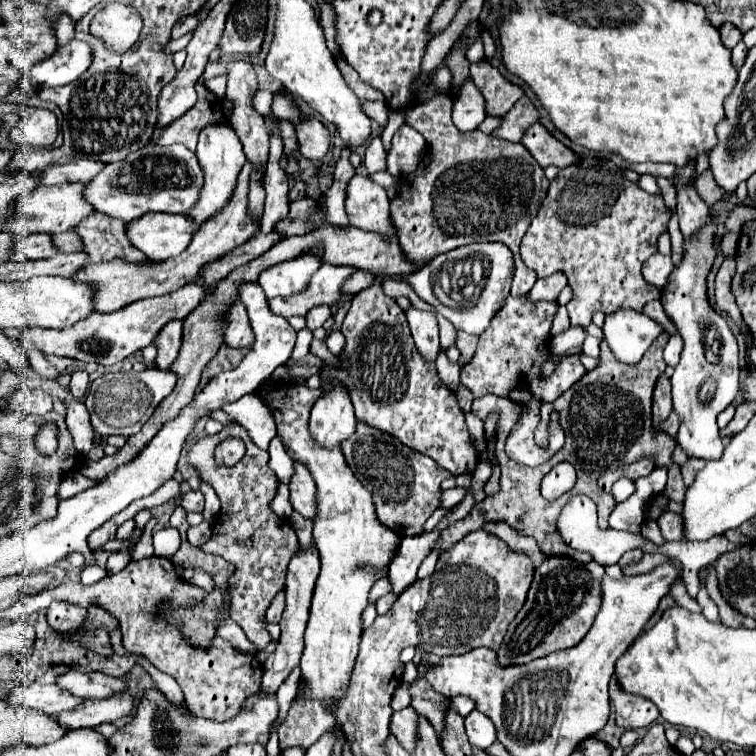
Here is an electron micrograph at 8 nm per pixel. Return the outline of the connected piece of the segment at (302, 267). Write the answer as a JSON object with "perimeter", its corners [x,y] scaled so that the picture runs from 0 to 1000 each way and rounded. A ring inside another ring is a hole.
{"perimeter":[[[405,335],[405,340],[394,340],[389,345],[362,351],[362,356],[352,356],[341,374],[354,396],[394,390],[407,382],[407,374],[423,351],[426,348],[421,345],[421,335]]]}

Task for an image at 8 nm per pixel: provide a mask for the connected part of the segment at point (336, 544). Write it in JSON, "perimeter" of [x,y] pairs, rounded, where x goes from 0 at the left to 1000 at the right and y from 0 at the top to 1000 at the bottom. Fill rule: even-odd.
{"perimeter":[[[373,509],[354,522],[344,522],[357,538],[368,575],[376,583],[381,602],[389,610],[399,610],[418,639],[418,684],[415,684],[415,718],[423,729],[423,763],[418,769],[410,819],[402,837],[402,866],[397,874],[402,896],[405,925],[389,927],[378,954],[368,964],[370,991],[389,985],[410,988],[426,970],[444,959],[442,948],[431,940],[444,930],[458,911],[463,898],[474,851],[479,840],[479,811],[487,800],[487,784],[492,774],[513,761],[516,742],[529,721],[529,708],[503,694],[495,679],[492,655],[468,631],[466,620],[458,615],[450,594],[421,594],[410,583],[407,552],[415,530],[426,522],[426,515],[410,515],[405,509]]]}

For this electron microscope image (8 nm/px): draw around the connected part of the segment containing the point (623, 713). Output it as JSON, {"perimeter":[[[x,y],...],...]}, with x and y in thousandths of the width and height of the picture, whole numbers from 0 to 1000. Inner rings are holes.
{"perimeter":[[[810,896],[807,901],[807,925],[815,938],[815,956],[825,964],[847,964],[862,959],[873,943],[862,927],[841,919],[831,919],[820,906],[817,898]]]}

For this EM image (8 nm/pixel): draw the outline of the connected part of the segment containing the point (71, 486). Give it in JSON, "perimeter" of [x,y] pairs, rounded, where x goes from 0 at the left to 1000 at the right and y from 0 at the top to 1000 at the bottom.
{"perimeter":[[[98,623],[98,626],[90,626],[90,631],[85,631],[79,639],[82,639],[82,642],[77,644],[77,663],[93,660],[93,657],[98,657],[101,652],[106,652],[106,649],[111,649],[111,647],[127,642],[124,636],[111,634],[111,631],[108,631],[106,626],[101,626],[101,623]]]}

